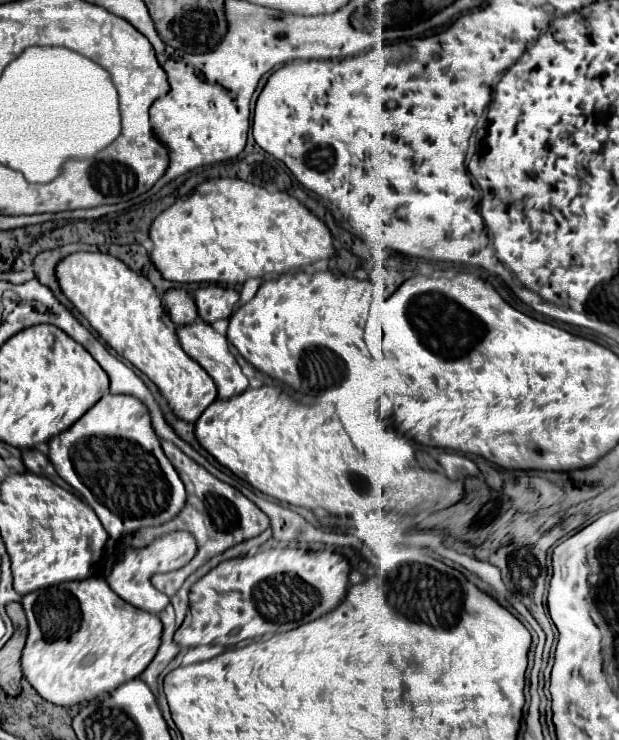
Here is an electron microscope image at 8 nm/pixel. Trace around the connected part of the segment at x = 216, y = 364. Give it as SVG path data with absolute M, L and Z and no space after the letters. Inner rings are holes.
M197 320L195 324L187 324L187 326L179 326L177 328L177 338L181 348L187 352L187 356L191 356L195 362L199 362L205 372L213 378L215 386L217 386L217 398L231 398L233 394L243 392L249 386L247 376L241 372L241 366L235 362L233 354L229 352L229 344L227 338L221 336L219 332L213 330L211 324L205 324L203 320Z

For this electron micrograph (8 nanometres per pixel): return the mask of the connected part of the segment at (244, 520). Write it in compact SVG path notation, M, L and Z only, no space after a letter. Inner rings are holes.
M163 440L161 448L163 448L165 456L169 458L169 462L173 464L173 468L177 470L179 478L183 480L183 484L187 488L187 504L171 522L167 522L163 526L153 526L153 528L141 528L141 530L123 537L121 543L125 544L125 546L131 546L131 548L145 548L155 538L159 538L163 534L169 534L169 532L177 532L177 530L185 530L185 532L195 536L195 540L197 540L197 554L193 556L193 560L189 564L185 564L183 568L179 568L179 570L173 570L173 572L167 572L167 574L161 574L161 576L155 578L155 586L161 592L165 592L167 596L173 596L181 588L185 578L189 574L193 574L205 560L209 560L215 554L225 552L227 548L231 548L231 546L235 546L235 544L239 544L243 540L259 536L269 526L269 520L237 488L233 488L233 486L221 482L219 478L215 478L213 474L209 474L203 466L199 466L189 456L179 452L179 448L175 448L171 442Z

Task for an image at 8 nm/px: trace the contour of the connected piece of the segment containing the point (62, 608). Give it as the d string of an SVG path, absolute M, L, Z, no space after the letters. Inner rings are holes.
M101 572L85 580L61 582L57 586L31 592L23 598L23 608L25 614L35 620L29 624L29 636L23 648L23 676L45 700L59 706L89 702L99 694L113 692L119 684L137 678L153 660L161 644L163 624L159 616L127 604L111 590L107 578Z

